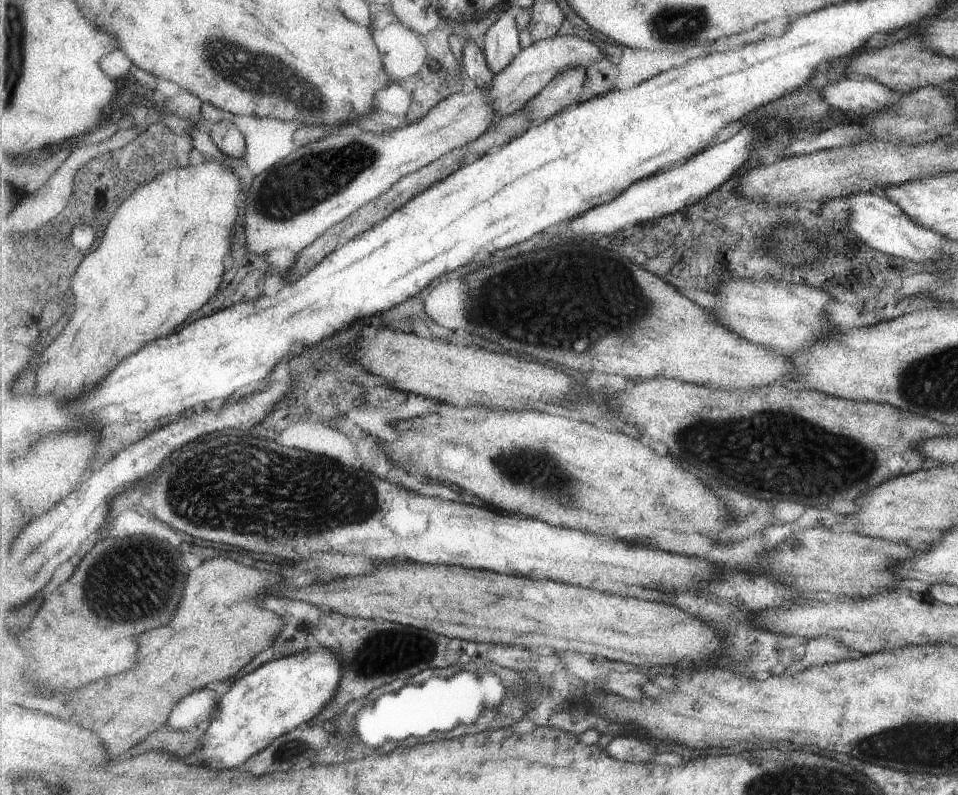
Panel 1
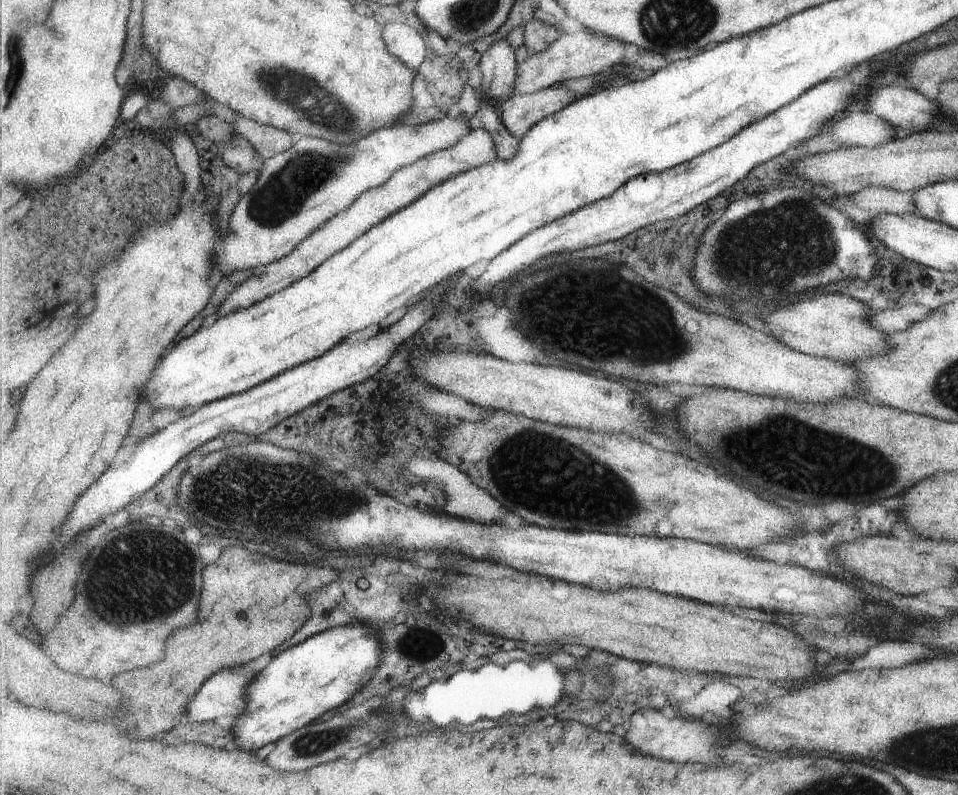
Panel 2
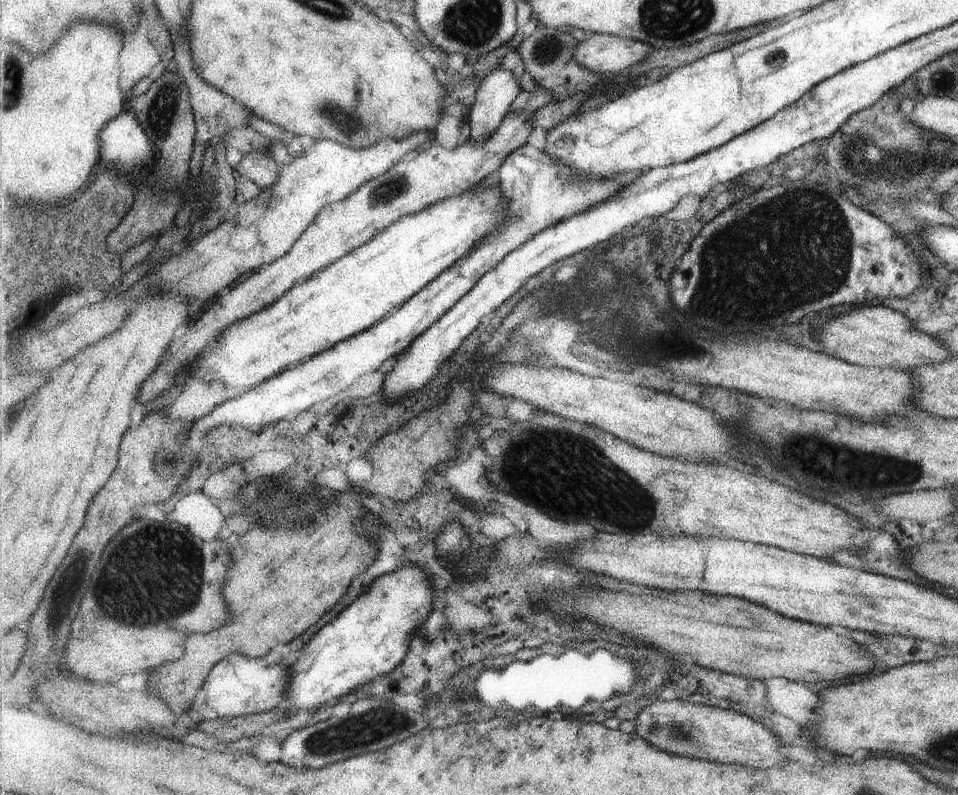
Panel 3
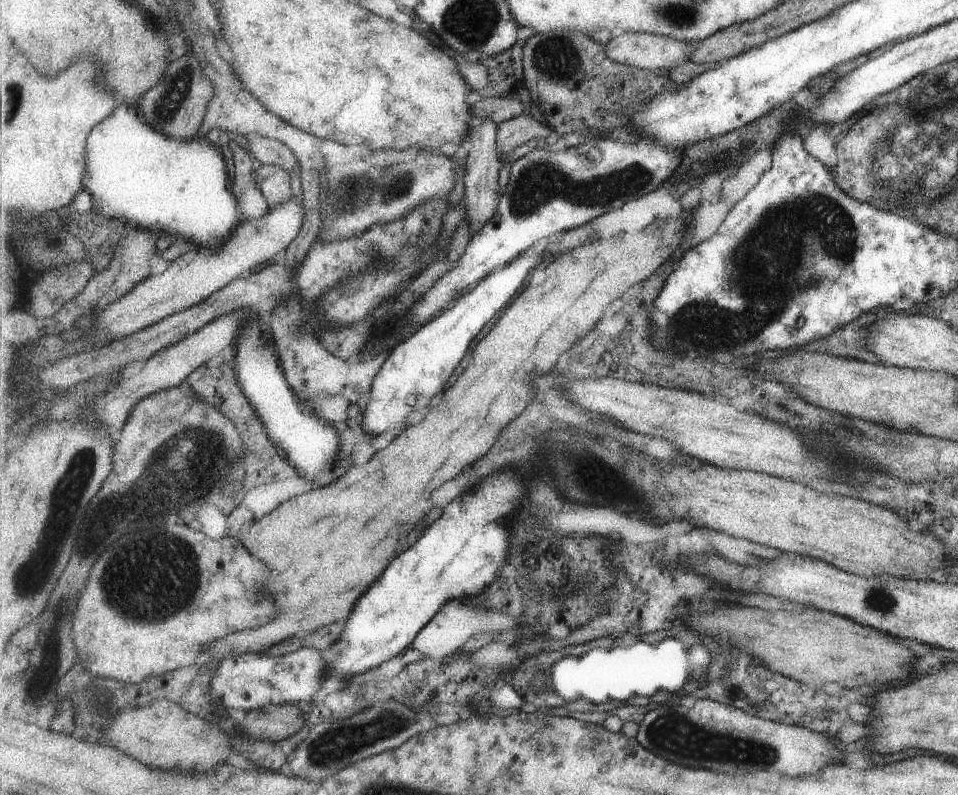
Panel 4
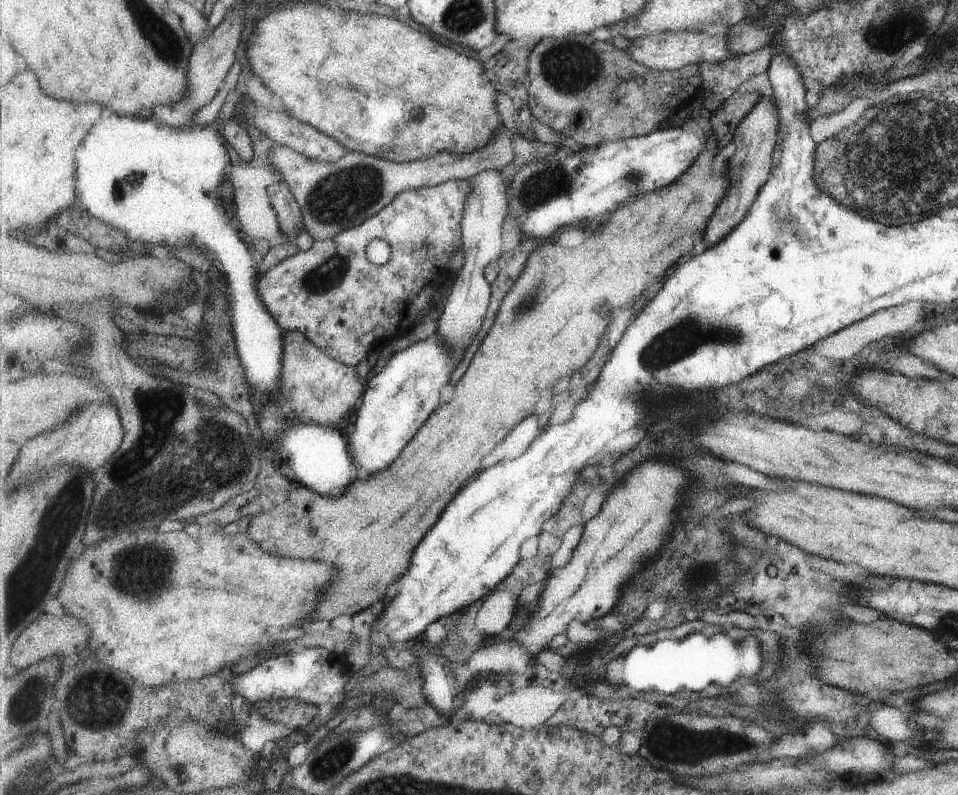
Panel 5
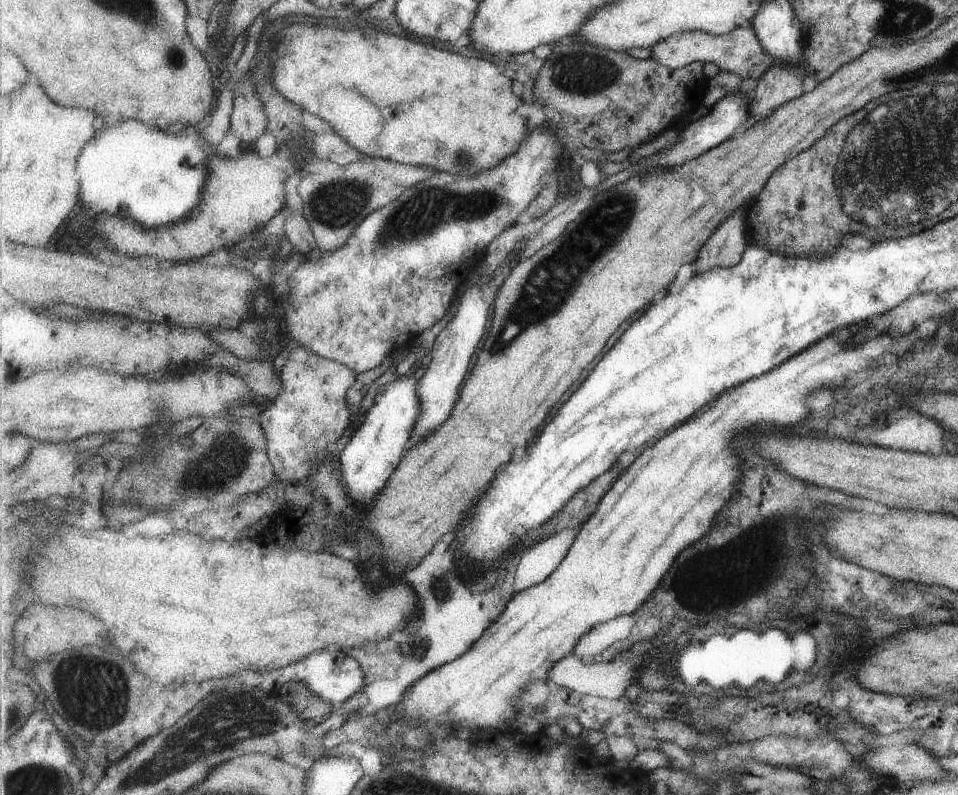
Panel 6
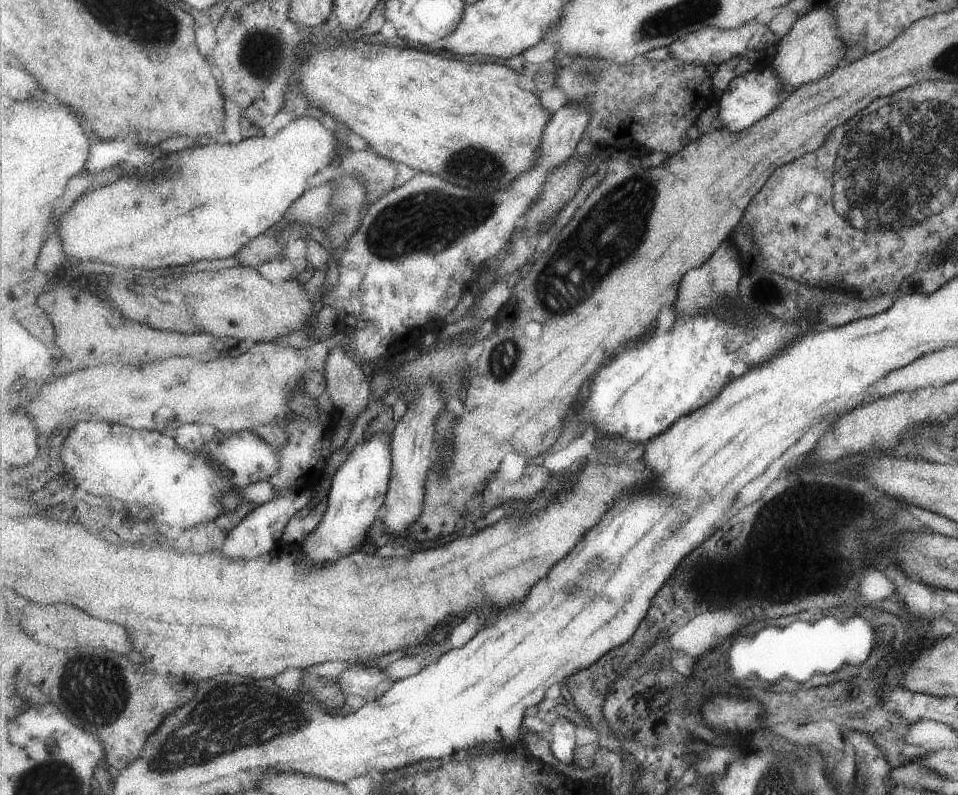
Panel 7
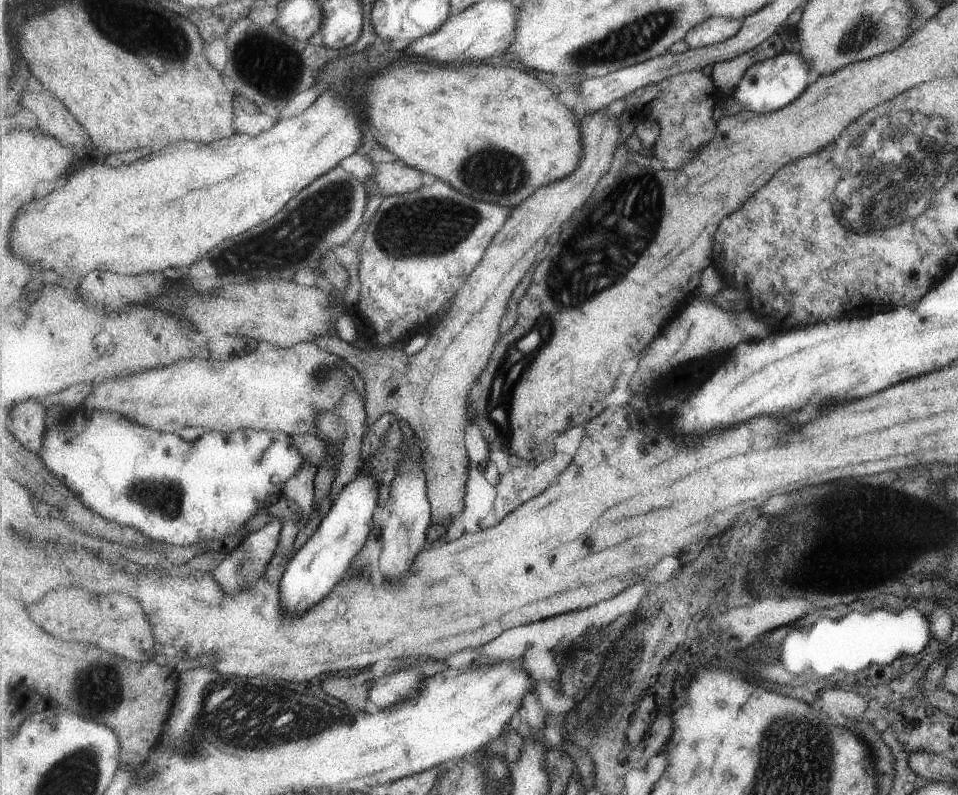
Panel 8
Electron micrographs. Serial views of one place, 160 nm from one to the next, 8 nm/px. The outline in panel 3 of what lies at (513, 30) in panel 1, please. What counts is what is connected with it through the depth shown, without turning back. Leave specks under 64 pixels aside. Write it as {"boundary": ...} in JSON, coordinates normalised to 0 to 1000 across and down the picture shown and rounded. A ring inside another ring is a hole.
{"boundary":[[[518,87],[506,98],[489,146],[490,176],[508,180],[521,164],[531,135],[544,114],[542,101],[533,88]]]}

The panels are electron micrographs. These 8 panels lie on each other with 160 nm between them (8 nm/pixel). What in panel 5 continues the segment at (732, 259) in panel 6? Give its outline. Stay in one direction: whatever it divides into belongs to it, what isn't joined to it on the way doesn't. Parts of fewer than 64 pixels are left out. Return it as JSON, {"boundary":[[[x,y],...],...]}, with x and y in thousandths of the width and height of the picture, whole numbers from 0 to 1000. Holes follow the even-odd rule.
{"boundary":[[[799,118],[783,142],[771,155],[766,179],[768,189],[761,199],[761,219],[764,234],[760,244],[754,250],[747,267],[741,275],[735,292],[735,306],[738,312],[752,306],[759,296],[778,277],[779,270],[788,257],[794,238],[803,229],[807,210],[810,205],[811,164],[815,158],[814,141],[807,119]]]}

